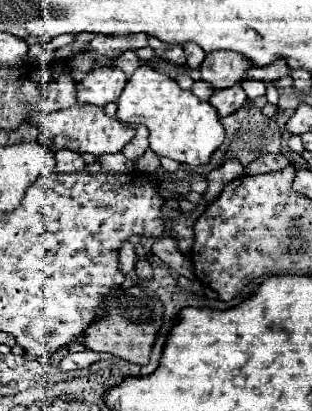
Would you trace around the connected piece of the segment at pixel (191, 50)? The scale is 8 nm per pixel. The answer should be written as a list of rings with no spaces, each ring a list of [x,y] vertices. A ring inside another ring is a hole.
[[[185,43],[183,49],[185,49],[187,65],[189,65],[191,69],[197,69],[197,67],[201,65],[201,61],[205,59],[205,51],[203,51],[199,45],[195,45],[195,43]]]

